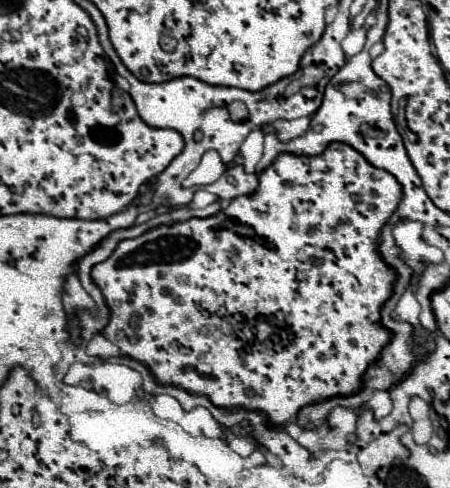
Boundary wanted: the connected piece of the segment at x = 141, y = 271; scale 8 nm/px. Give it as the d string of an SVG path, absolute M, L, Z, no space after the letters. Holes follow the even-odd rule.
M331 143L331 145L329 145L329 147L327 147L327 149L325 149L325 151L323 151L323 153L321 153L321 155L313 155L313 157L309 157L309 155L291 155L291 153L281 153L281 155L277 155L277 159L275 159L275 161L273 161L273 163L271 163L271 165L269 165L269 167L267 167L267 169L263 169L263 171L261 171L261 173L259 173L259 175L257 175L257 177L259 177L259 187L257 187L257 191L255 191L255 193L251 193L251 195L241 195L241 197L235 197L235 199L231 199L231 203L229 203L229 205L227 205L227 207L225 207L225 209L221 209L221 211L219 211L219 213L217 213L217 215L211 215L211 217L205 217L205 219L199 219L199 217L193 217L193 219L187 219L187 221L179 221L179 223L173 223L173 225L159 225L159 227L153 227L153 229L149 229L149 231L145 231L145 233L143 233L143 235L139 235L139 237L135 237L135 239L123 239L123 241L119 241L119 245L117 245L117 247L115 247L115 251L113 251L113 253L111 253L111 255L109 255L109 257L107 257L107 259L105 259L105 261L101 261L101 263L97 263L97 265L93 265L93 269L91 269L91 279L93 279L93 283L95 283L95 285L97 285L97 287L99 287L99 289L101 289L101 293L103 293L103 297L105 297L105 303L107 303L107 307L109 307L109 311L111 311L111 317L109 317L109 323L107 323L107 325L105 325L105 329L103 329L103 331L101 331L101 335L103 335L103 337L105 337L105 339L109 339L109 341L111 341L111 343L115 343L115 345L117 345L117 347L119 347L119 351L121 351L121 355L123 355L123 357L131 357L131 359L135 359L135 361L141 361L141 363L143 363L143 365L147 365L147 367L149 367L149 371L151 371L151 375L153 375L153 377L155 377L155 379L157 379L157 383L161 383L161 385L173 385L173 387L181 387L181 389L185 389L185 391L189 391L189 393L195 393L195 395L205 395L205 397L209 397L209 401L211 401L211 403L213 403L213 405L215 405L215 407L221 407L221 409L245 409L245 411L257 411L257 413L261 413L261 415L263 415L263 417L265 417L265 421L267 421L267 423L269 423L269 425L273 425L273 427L285 427L285 425L289 425L289 423L293 423L293 421L295 421L295 417L297 417L297 413L299 413L299 409L303 409L303 407L305 407L305 405L313 405L313 403L321 403L321 401L327 401L327 399L331 399L331 397L347 397L347 395L355 395L355 393L357 393L357 391L359 391L359 389L361 389L361 385L363 385L363 375L365 375L365 371L367 371L367 369L369 369L369 365L371 365L371 363L375 363L375 361L377 361L377 359L379 359L379 355L381 355L381 351L383 351L383 347L385 347L385 345L387 345L387 343L389 343L389 341L391 341L391 337L393 337L393 333L391 333L391 331L389 331L389 329L385 329L385 327L383 327L383 325L381 325L381 307L383 307L383 303L385 303L385 301L387 301L387 299L389 299L389 297L391 297L391 295L393 295L393 283L395 283L395 279L397 279L397 273L395 273L395 269L393 269L393 267L389 267L389 265L387 265L387 263L385 263L385 261L383 261L383 257L381 257L381 253L379 253L379 241L381 241L381 229L383 229L383 225L385 225L385 223L387 223L387 221L389 221L389 217L391 217L391 215L393 215L393 211L395 211L395 209L397 209L397 205L399 205L399 201L401 201L401 195L403 195L403 187L401 187L401 183L399 183L399 181L397 181L397 179L395 179L395 177L393 177L393 175L391 175L391 173L389 173L389 171L385 171L385 169L379 169L379 167L373 167L373 165L371 165L371 163L369 163L369 161L367 161L367 159L365 159L365 157L363 157L363 155L361 155L361 153L359 153L359 151L355 151L355 149L353 149L353 147L351 147L351 145L347 145L347 143ZM259 313L263 313L263 315L275 315L275 319L277 319L277 321L279 321L279 323L281 323L281 325L283 325L283 323L285 323L285 325L289 325L289 327L291 327L291 329L293 329L293 335L291 335L291 337L287 337L287 335L285 335L285 333L281 333L281 335L279 335L279 339L269 339L269 341L265 341L265 345L263 345L263 347L261 347L261 345L257 345L257 343L255 343L255 331L253 331L253 327L251 327L251 323L249 323L249 319L253 319L253 317L257 317L257 315L259 315ZM241 345L251 345L251 349L249 349L249 355L246 355L246 353L247 353L247 351L246 351L246 349L241 349L241 350L240 350L240 351L239 351L239 347L241 347Z

